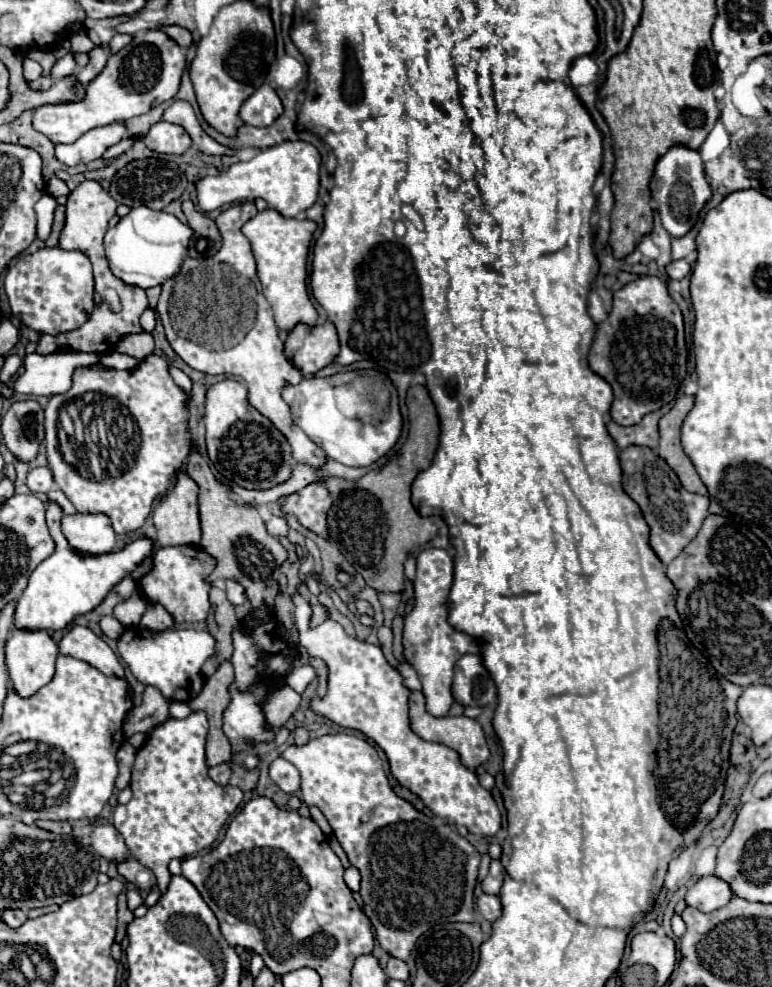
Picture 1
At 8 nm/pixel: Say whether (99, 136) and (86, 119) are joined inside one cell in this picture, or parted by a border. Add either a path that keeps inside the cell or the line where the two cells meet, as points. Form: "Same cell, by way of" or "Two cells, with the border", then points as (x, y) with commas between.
Two cells, with the border (55, 144), (75, 143), (84, 133), (91, 131), (94, 127), (103, 127), (104, 125), (110, 125), (110, 123), (123, 122)

